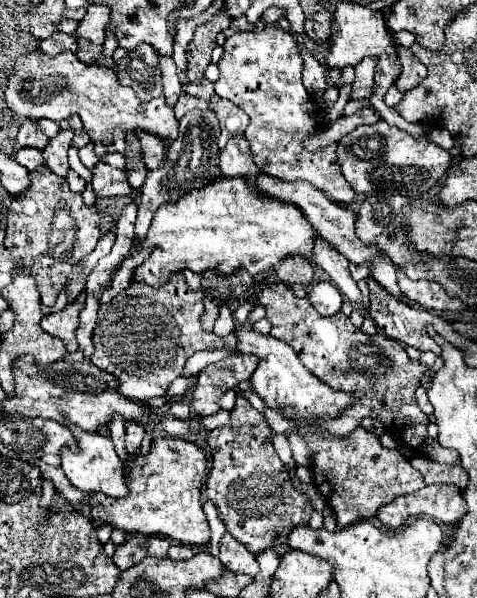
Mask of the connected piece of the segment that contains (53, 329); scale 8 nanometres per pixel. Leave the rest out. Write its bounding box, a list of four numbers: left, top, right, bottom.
[41,291,86,353]

